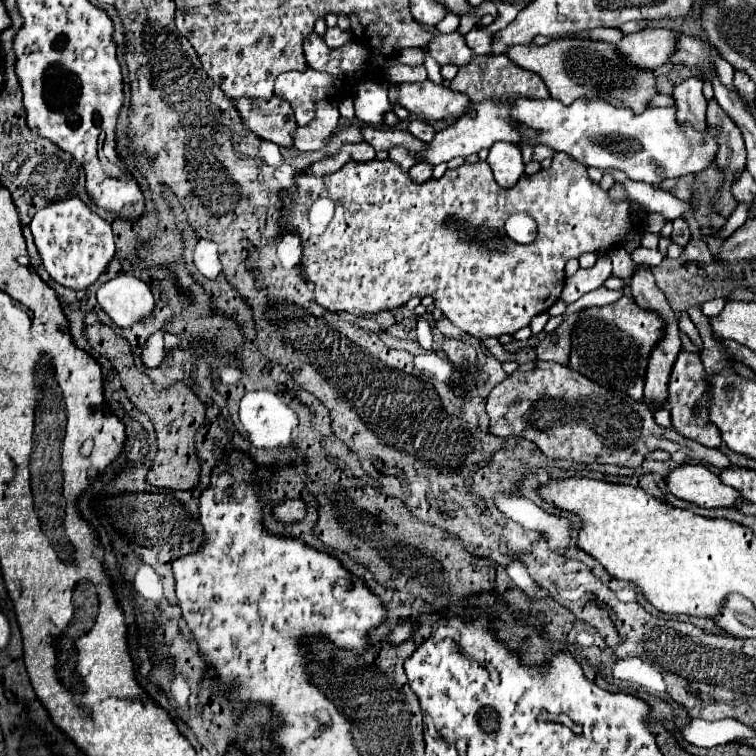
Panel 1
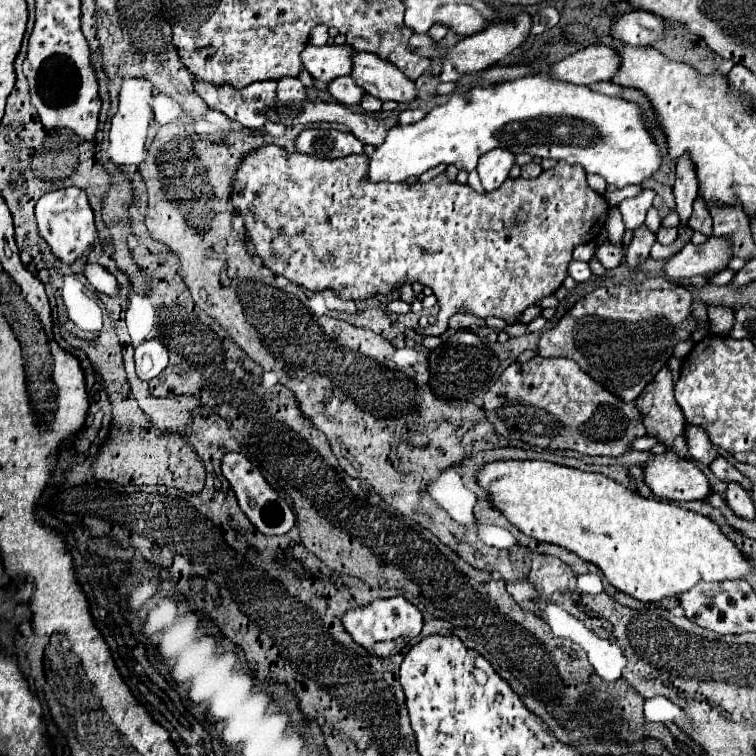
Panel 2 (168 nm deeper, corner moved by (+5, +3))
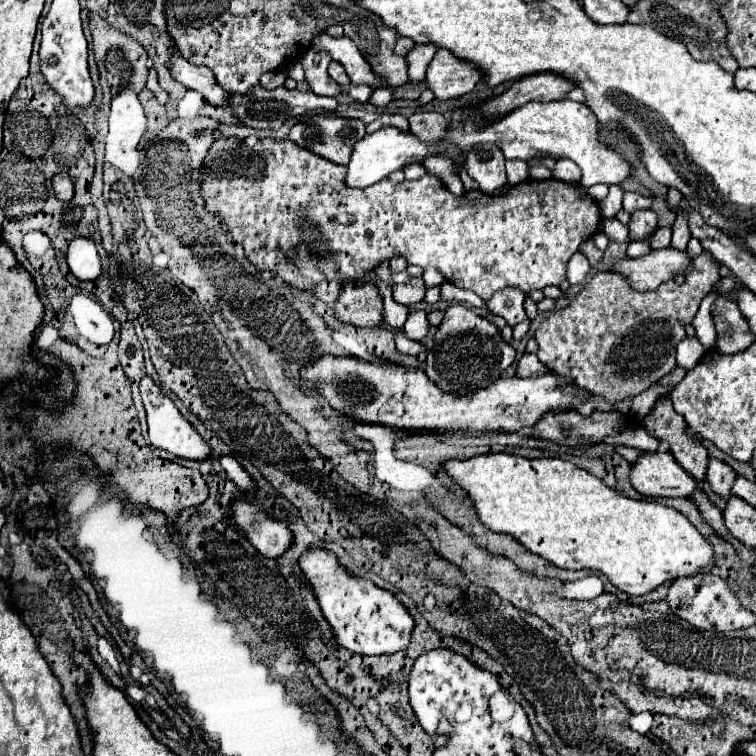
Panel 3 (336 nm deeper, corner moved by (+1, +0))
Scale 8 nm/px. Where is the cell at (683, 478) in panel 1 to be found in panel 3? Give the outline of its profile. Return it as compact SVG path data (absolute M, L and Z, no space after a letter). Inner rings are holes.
M670 451L638 457L632 465L630 481L646 497L690 497L698 489L698 481L676 463Z

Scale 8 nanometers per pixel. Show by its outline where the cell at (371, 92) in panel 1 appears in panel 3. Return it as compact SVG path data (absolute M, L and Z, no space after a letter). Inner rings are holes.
M308 49L304 55L302 55L302 67L306 71L306 81L310 85L310 89L318 95L324 95L324 97L338 97L338 95L344 95L344 87L340 87L338 83L334 83L328 73L326 73L326 67L330 63L330 57L328 53L324 51L316 51L316 49ZM314 55L320 55L320 61L318 65L314 65Z

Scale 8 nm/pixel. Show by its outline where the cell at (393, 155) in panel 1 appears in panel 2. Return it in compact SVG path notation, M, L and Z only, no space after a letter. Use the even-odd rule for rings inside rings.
M540 72L490 88L452 94L448 102L430 110L420 122L392 126L384 142L368 156L366 178L370 182L404 182L438 164L454 164L458 170L472 172L480 154L498 146L512 154L526 152L578 164L586 174L598 174L616 188L640 184L662 164L658 146L650 140L636 104L592 92L588 86L550 80L546 72Z

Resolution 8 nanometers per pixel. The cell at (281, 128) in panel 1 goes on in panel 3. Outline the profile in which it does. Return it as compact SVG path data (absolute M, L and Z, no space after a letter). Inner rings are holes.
M174 55L170 61L170 69L176 81L180 81L184 87L198 91L208 103L218 105L218 107L226 107L230 95L226 91L222 91L222 87L218 87L214 75L210 69L206 67L198 67L188 63L186 59Z

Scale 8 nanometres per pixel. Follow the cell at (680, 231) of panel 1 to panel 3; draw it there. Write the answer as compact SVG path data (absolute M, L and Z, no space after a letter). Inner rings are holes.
M660 227L652 239L650 239L650 245L654 249L662 249L662 247L668 247L670 245L670 237L672 237L672 229L670 227Z

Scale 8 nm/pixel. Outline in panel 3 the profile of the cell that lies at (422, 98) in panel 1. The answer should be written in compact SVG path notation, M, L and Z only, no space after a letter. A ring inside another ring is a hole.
M320 33L312 39L312 47L316 51L320 51L320 49L328 51L334 61L344 65L344 69L346 69L346 73L354 85L368 85L372 89L384 89L386 87L386 79L382 79L380 75L376 75L372 71L370 63L362 57L362 53L352 43L352 39L348 39L348 37L334 39L328 33Z

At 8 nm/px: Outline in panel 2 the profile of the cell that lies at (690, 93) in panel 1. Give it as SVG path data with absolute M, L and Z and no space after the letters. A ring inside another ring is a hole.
M682 158L678 162L678 168L676 168L676 184L674 184L676 210L680 216L678 226L688 224L696 194L698 194L698 182L696 182L696 174L694 174L694 164L688 158Z

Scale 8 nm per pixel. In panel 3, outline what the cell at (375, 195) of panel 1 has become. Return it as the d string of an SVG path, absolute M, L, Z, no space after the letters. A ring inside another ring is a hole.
M218 139L206 159L204 159L204 165L202 165L202 173L200 173L200 181L202 181L202 195L204 195L204 203L206 203L206 209L210 213L216 213L224 219L224 223L228 225L228 233L232 235L232 239L236 243L240 243L246 251L246 257L260 269L260 271L270 271L272 275L278 275L282 281L286 281L290 287L296 287L296 289L306 289L310 293L314 293L318 299L326 301L326 303L334 303L344 287L344 283L352 281L352 283L364 283L372 273L374 269L384 263L384 261L390 261L392 257L404 257L408 261L408 265L420 265L422 269L428 269L428 267L434 267L438 269L444 279L460 289L468 289L468 291L474 291L478 297L482 297L484 301L488 301L494 293L502 291L502 289L508 289L508 287L514 287L514 289L520 289L524 295L528 295L530 291L538 289L542 291L544 287L548 285L554 285L554 287L560 287L564 281L566 281L566 263L568 259L578 251L578 247L588 241L584 247L580 247L580 251L588 257L590 265L598 265L602 261L602 251L598 251L594 247L594 241L590 237L594 237L598 233L598 227L602 223L602 215L600 215L600 207L598 203L588 197L588 195L582 195L580 193L580 187L574 185L574 183L566 183L566 181L560 181L560 179L546 179L546 181L534 181L534 179L526 179L518 185L514 185L508 193L504 195L486 195L482 191L468 191L468 193L462 193L460 197L452 195L442 183L440 179L432 177L432 175L424 175L422 179L418 181L404 181L404 183L398 183L394 185L390 179L382 179L382 183L374 185L374 187L368 187L366 191L354 191L350 187L346 187L346 167L344 165L334 165L326 159L322 159L320 155L314 155L312 151L306 151L302 147L298 147L296 143L292 141L278 141L278 139L260 139L252 149L246 149L246 145L242 145L240 141L236 139Z

